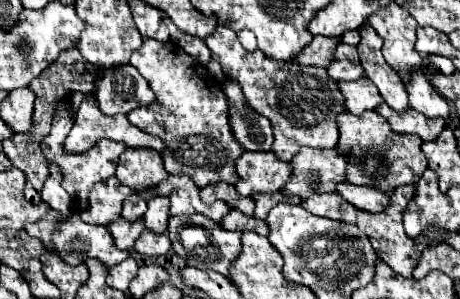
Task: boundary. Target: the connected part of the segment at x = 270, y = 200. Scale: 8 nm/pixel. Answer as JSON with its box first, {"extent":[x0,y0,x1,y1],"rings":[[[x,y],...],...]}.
{"extent":[251,193,299,219],"rings":[[[257,193],[251,197],[255,201],[255,211],[253,211],[253,217],[255,219],[265,219],[269,209],[275,207],[279,201],[289,201],[293,205],[299,205],[299,197],[283,197],[281,193]]]}

